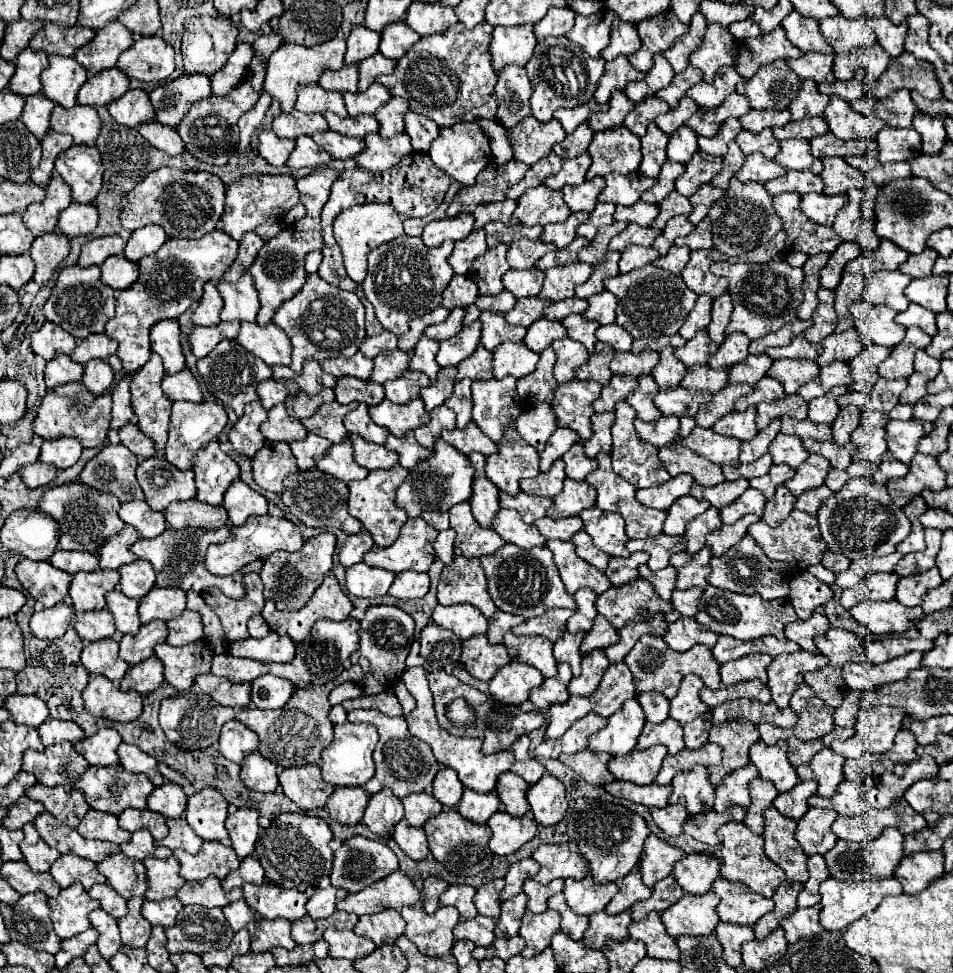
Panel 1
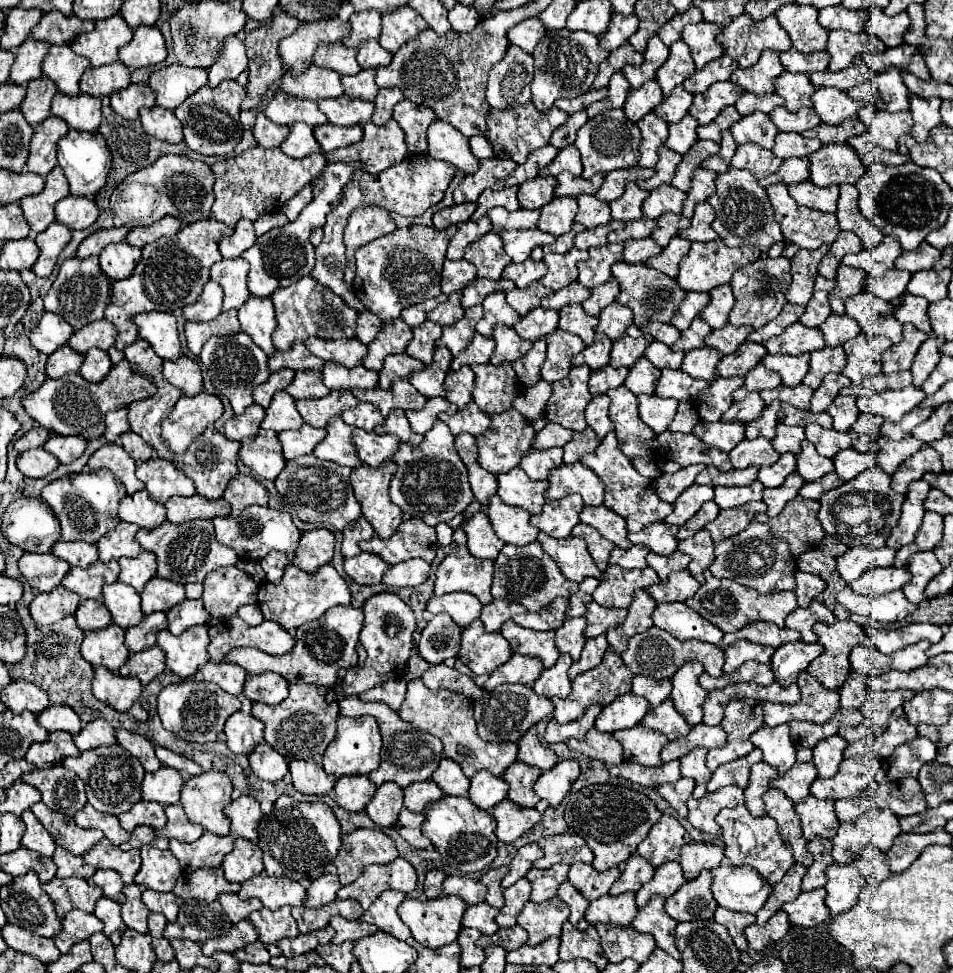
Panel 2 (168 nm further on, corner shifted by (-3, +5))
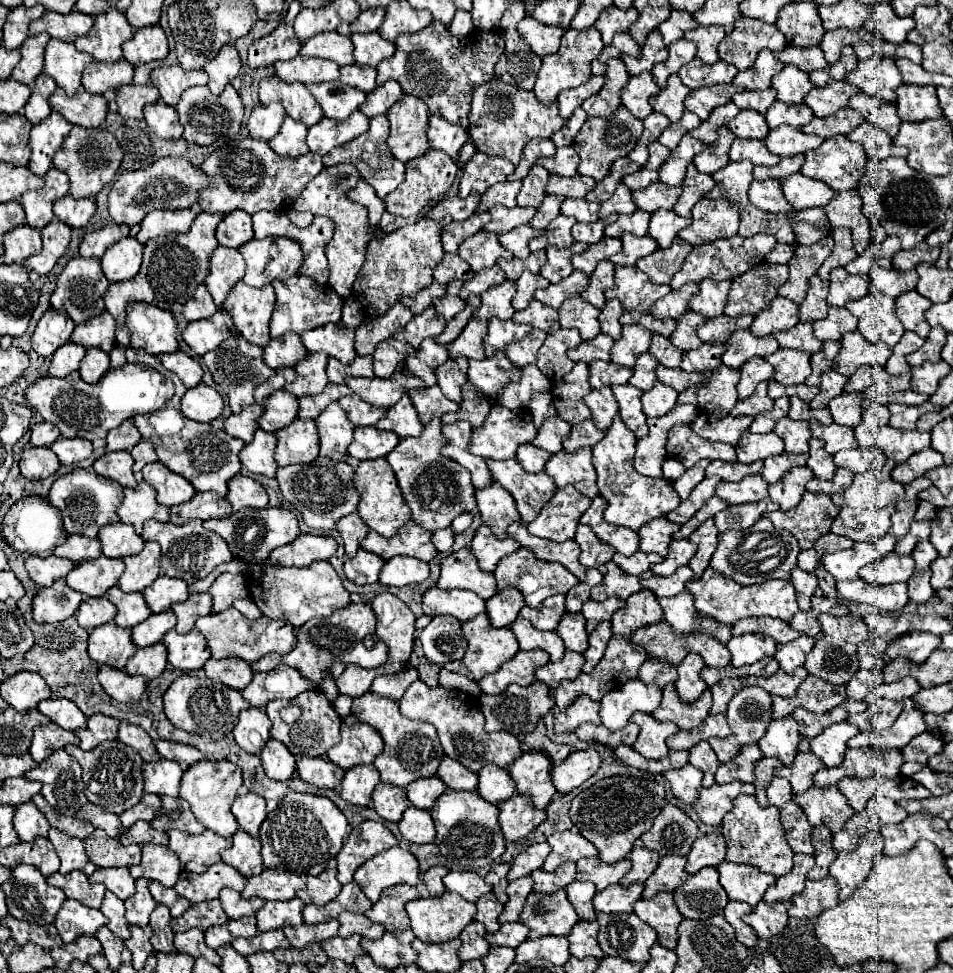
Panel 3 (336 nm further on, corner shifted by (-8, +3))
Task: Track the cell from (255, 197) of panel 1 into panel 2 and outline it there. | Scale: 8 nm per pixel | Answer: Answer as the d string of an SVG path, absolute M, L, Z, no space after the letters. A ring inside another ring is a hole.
M250 147L236 157L226 157L224 161L218 161L210 167L216 177L216 183L212 187L214 191L212 217L234 227L238 219L246 217L250 221L256 221L266 213L276 213L294 193L298 193L304 185L308 185L324 167L326 159L322 153L292 159L286 157L280 149L264 149L264 147Z

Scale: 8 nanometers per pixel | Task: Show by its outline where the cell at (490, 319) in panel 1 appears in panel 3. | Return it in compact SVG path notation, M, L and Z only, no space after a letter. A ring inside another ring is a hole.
M505 281L481 295L481 307L475 311L475 317L479 321L489 321L491 317L499 319L511 319L515 309L511 305L511 299L515 297L515 283Z

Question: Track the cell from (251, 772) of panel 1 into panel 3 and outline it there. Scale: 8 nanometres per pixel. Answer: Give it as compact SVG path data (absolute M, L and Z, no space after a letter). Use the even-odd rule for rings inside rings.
M269 739L259 757L261 757L261 763L263 763L269 779L289 781L293 777L295 757L289 753L289 749L283 743L277 743L275 739Z

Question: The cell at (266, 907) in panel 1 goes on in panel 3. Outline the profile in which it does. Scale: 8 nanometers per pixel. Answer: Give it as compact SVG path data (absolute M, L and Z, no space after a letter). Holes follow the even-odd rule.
M265 869L261 875L247 879L241 895L245 899L261 897L267 901L287 901L297 897L297 891L301 889L305 889L305 881L301 877L281 869Z

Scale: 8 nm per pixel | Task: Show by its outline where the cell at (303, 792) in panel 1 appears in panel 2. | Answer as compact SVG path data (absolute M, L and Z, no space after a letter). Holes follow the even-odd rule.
M294 759L290 761L290 775L294 787L304 795L326 795L332 791L336 783L336 775L330 775L322 769L320 763L308 759Z

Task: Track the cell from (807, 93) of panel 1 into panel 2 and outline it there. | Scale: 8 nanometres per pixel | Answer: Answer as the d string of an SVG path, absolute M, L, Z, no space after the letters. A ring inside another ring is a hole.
M782 73L774 81L776 93L784 99L784 107L788 111L798 111L802 107L812 107L810 95L816 91L816 87L810 83L808 75L804 73Z

